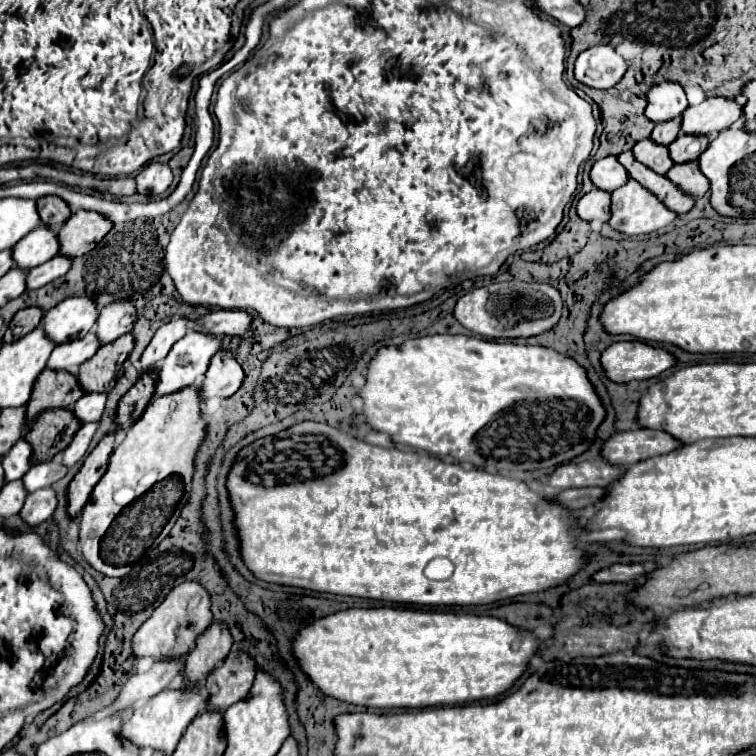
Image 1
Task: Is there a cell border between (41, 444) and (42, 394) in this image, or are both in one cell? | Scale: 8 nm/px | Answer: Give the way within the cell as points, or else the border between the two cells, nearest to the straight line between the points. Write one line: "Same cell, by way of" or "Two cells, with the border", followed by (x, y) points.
Two cells, with the border (31, 426), (32, 423), (40, 416), (40, 413), (43, 413), (44, 411), (61, 408), (71, 409)

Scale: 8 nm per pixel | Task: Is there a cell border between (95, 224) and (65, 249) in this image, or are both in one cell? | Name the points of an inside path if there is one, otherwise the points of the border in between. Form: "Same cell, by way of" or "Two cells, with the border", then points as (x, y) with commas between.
Same cell, by way of (82, 236)

